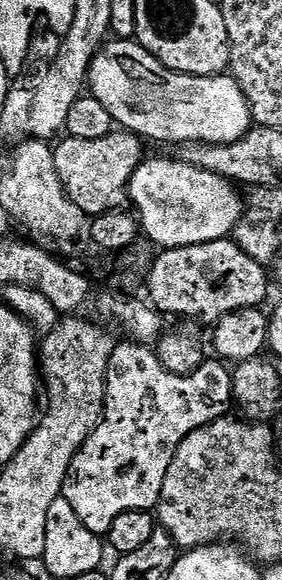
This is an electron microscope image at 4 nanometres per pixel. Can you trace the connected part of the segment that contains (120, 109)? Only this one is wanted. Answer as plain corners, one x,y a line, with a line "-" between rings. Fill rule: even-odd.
130,39
107,41
100,47
91,62
89,91
94,99
105,105
105,109
109,109
112,120
122,130
131,131
147,141
152,139
155,143
232,143
253,126
245,93
241,93
237,81
230,74
209,77
179,75
157,61
157,57
150,55
138,41

